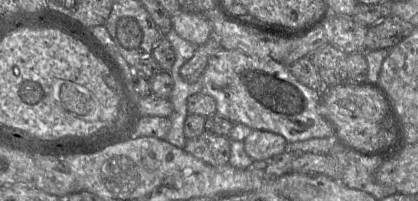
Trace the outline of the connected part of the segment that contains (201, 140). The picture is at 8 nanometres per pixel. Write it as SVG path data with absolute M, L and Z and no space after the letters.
M204 131L194 139L187 139L184 150L211 166L224 166L230 157L230 138Z

